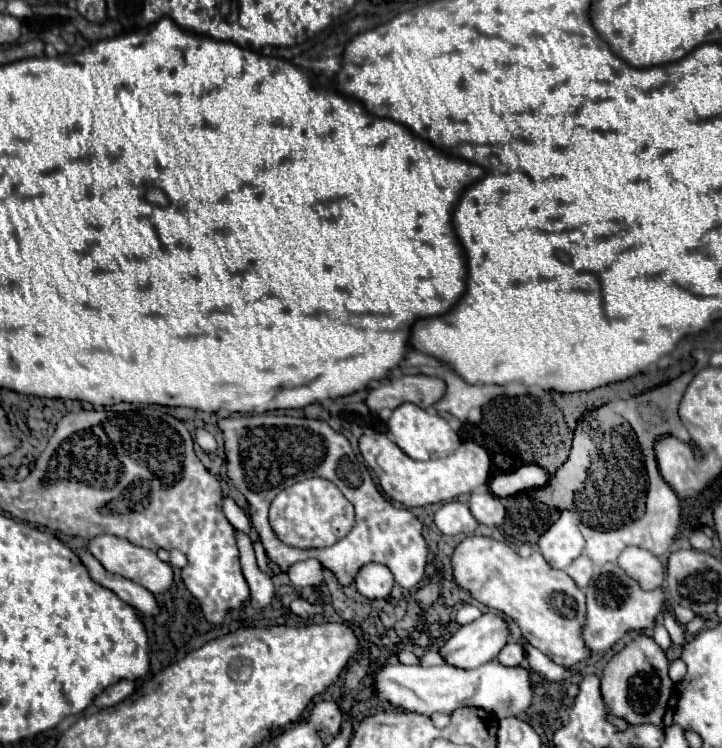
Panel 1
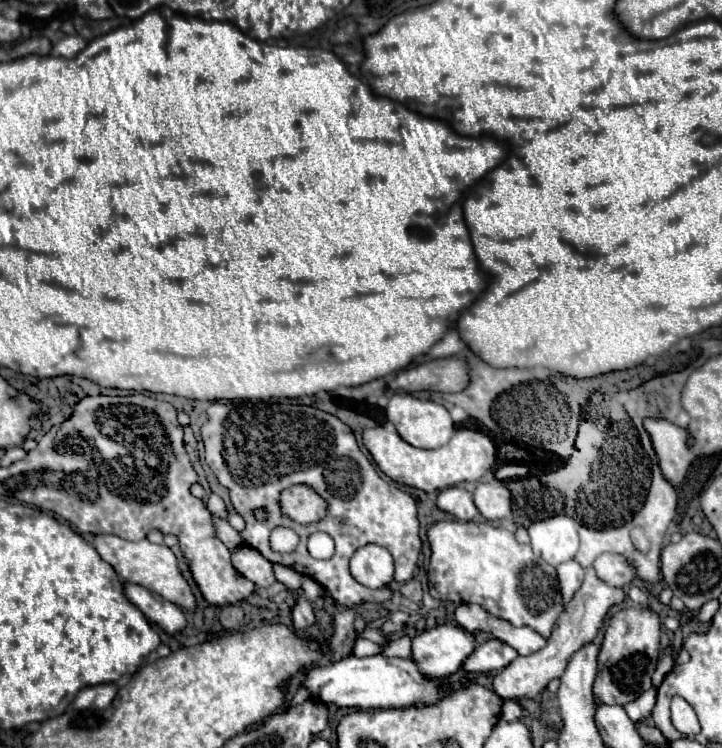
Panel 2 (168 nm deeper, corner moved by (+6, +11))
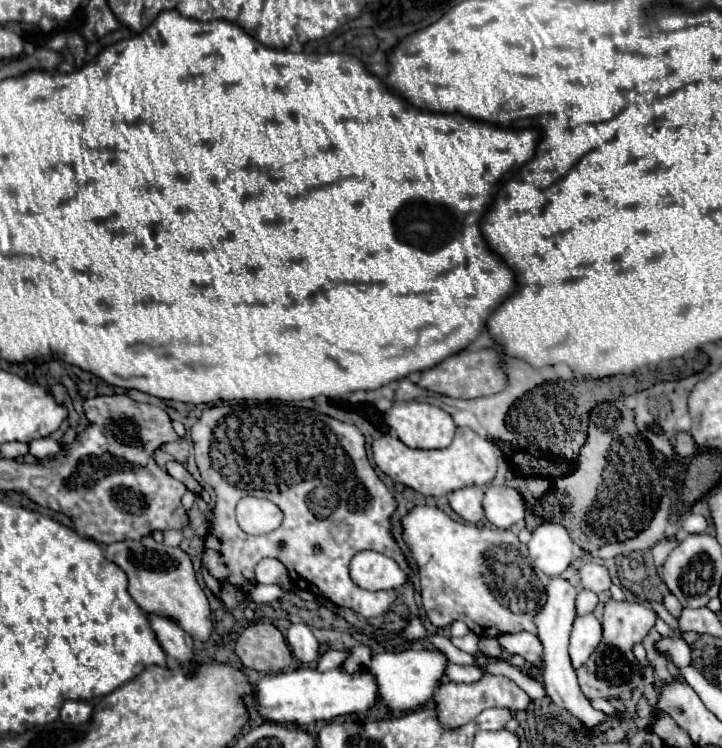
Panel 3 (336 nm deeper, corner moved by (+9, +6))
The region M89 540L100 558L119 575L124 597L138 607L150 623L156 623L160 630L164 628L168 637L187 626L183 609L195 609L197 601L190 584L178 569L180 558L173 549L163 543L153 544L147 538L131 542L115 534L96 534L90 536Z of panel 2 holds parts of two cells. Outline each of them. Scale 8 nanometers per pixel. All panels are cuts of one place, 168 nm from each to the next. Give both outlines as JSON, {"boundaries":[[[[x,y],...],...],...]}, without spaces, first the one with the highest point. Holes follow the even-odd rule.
{"boundaries":[[[[96,534],[90,536],[89,540],[100,558],[114,568],[121,581],[148,588],[148,590],[156,592],[165,600],[176,604],[180,609],[195,609],[197,605],[195,595],[192,594],[190,584],[182,577],[181,571],[178,569],[180,558],[166,544],[153,544],[147,538],[131,542],[131,540],[123,540],[120,536],[115,536],[115,534]]],[[[121,581],[124,597],[140,609],[144,613],[145,618],[150,623],[156,623],[158,628],[164,628],[167,634],[171,636],[184,629],[187,626],[187,619],[183,613],[183,609],[176,606],[169,600],[165,600],[162,596],[143,588],[139,584]]]]}

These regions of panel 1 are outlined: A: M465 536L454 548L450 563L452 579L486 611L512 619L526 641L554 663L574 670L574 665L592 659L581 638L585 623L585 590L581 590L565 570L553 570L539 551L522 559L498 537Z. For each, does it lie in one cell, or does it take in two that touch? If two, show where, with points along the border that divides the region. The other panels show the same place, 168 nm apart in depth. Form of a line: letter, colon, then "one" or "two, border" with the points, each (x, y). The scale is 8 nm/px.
A: one

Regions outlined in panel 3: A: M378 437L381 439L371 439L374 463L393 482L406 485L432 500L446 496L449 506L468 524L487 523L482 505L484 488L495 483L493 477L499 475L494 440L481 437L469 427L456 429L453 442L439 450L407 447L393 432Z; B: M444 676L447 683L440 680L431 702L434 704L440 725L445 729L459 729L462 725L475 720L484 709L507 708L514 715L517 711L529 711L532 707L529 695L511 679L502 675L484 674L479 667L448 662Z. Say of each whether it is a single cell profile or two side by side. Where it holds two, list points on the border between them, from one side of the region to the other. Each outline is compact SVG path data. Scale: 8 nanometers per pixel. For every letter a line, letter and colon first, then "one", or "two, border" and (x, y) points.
A: two, border (484, 487), (476, 484), (463, 486), (452, 490), (446, 496)
B: two, border (484, 674), (470, 683), (453, 682), (447, 679)

